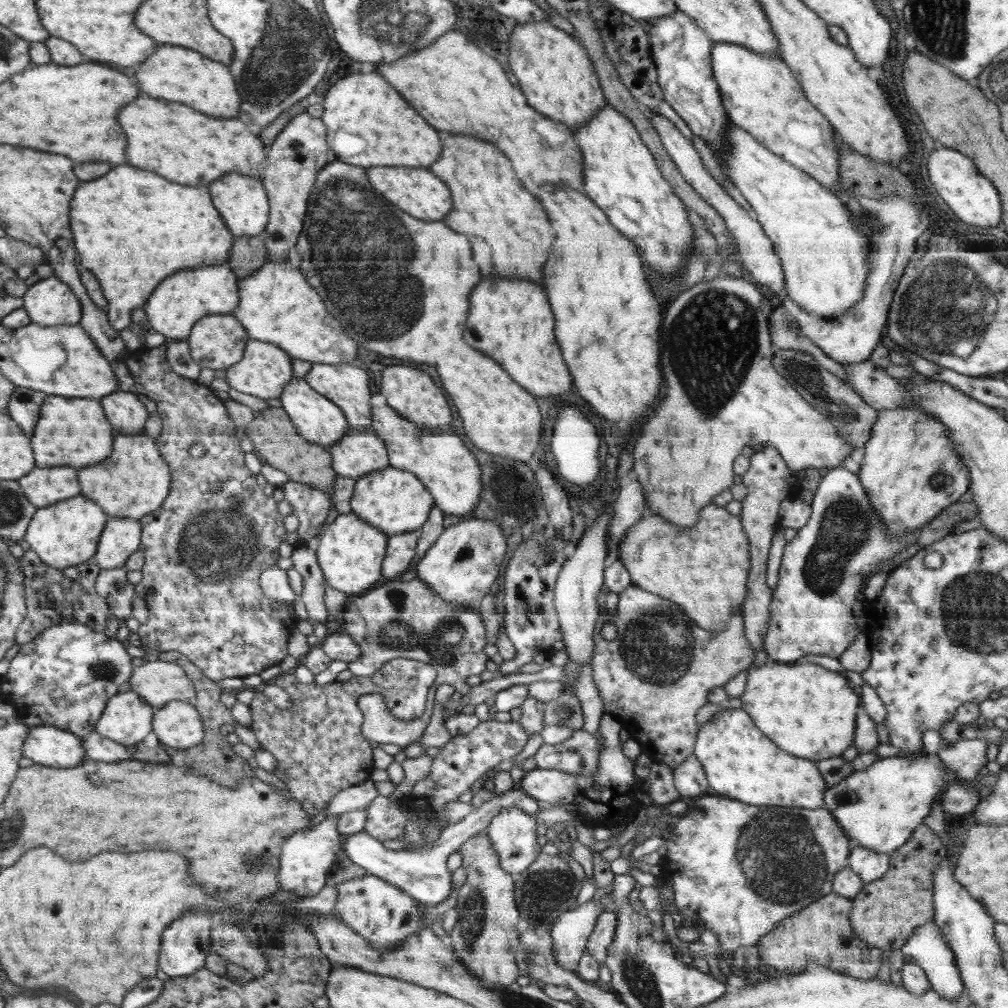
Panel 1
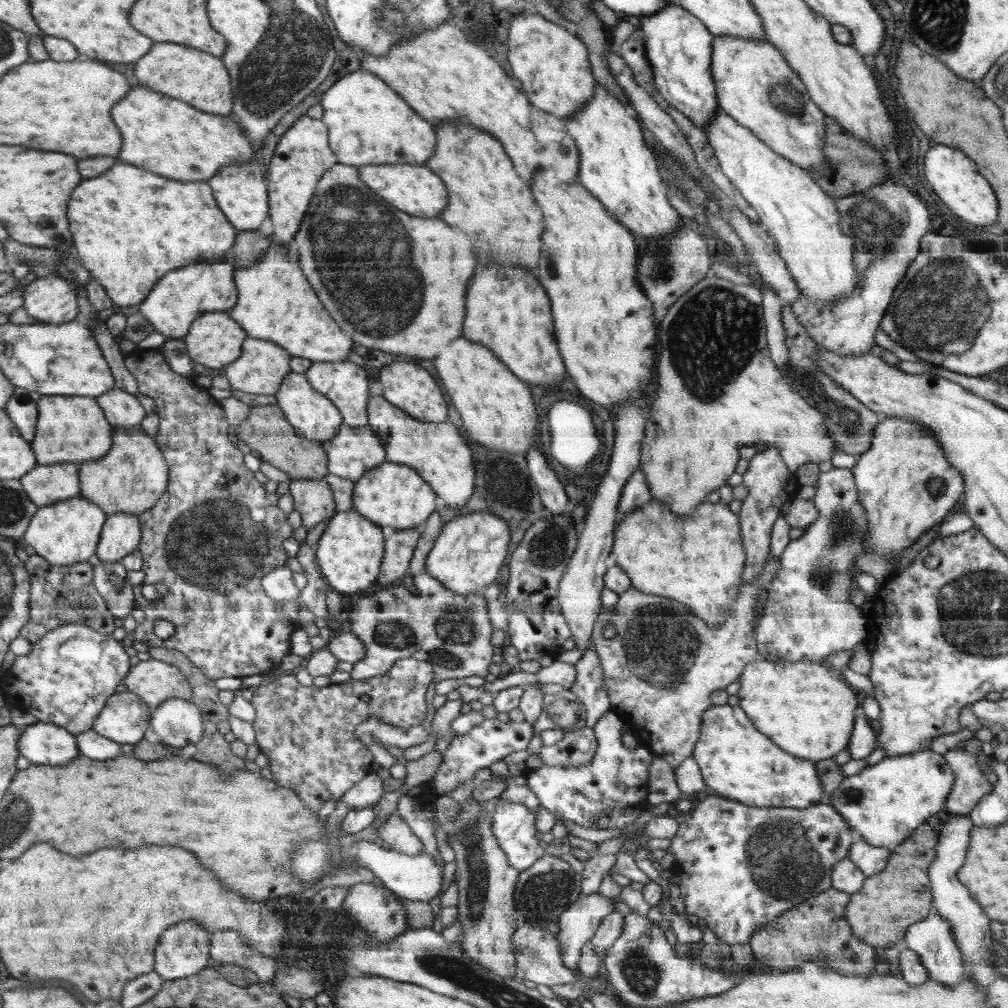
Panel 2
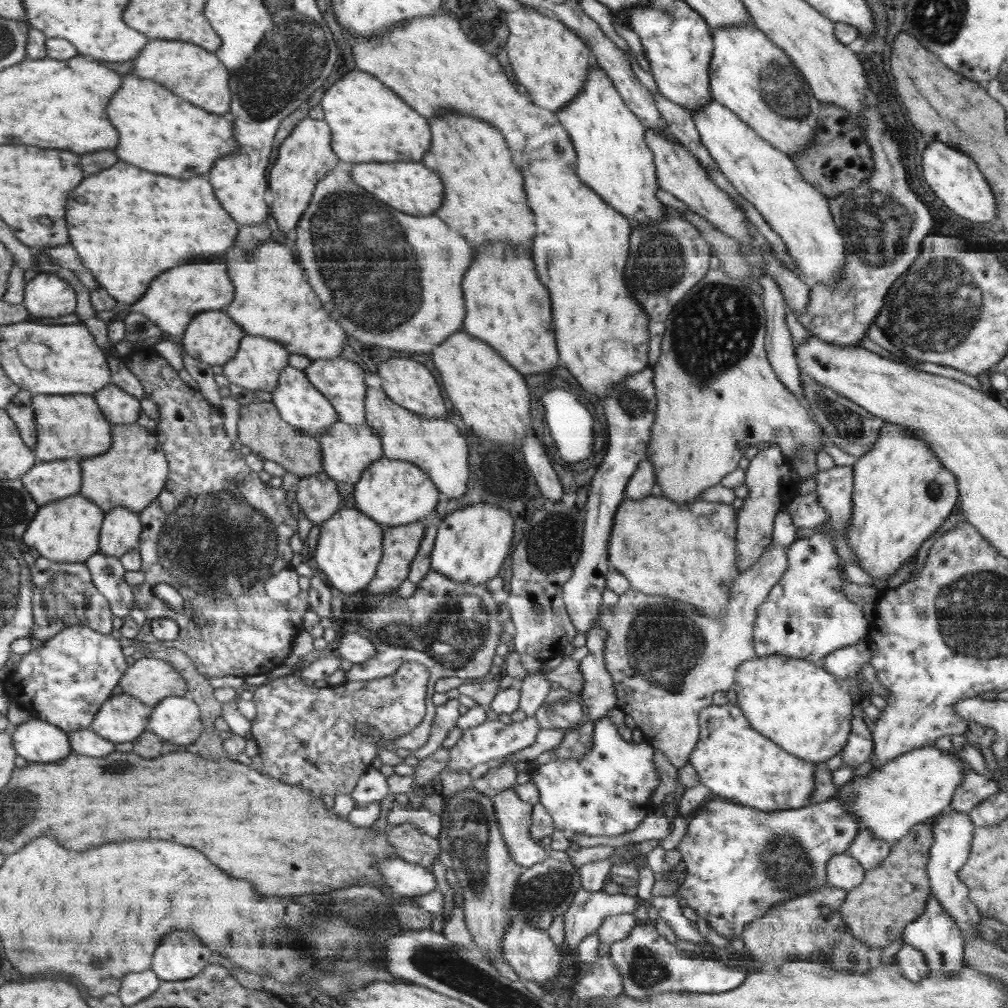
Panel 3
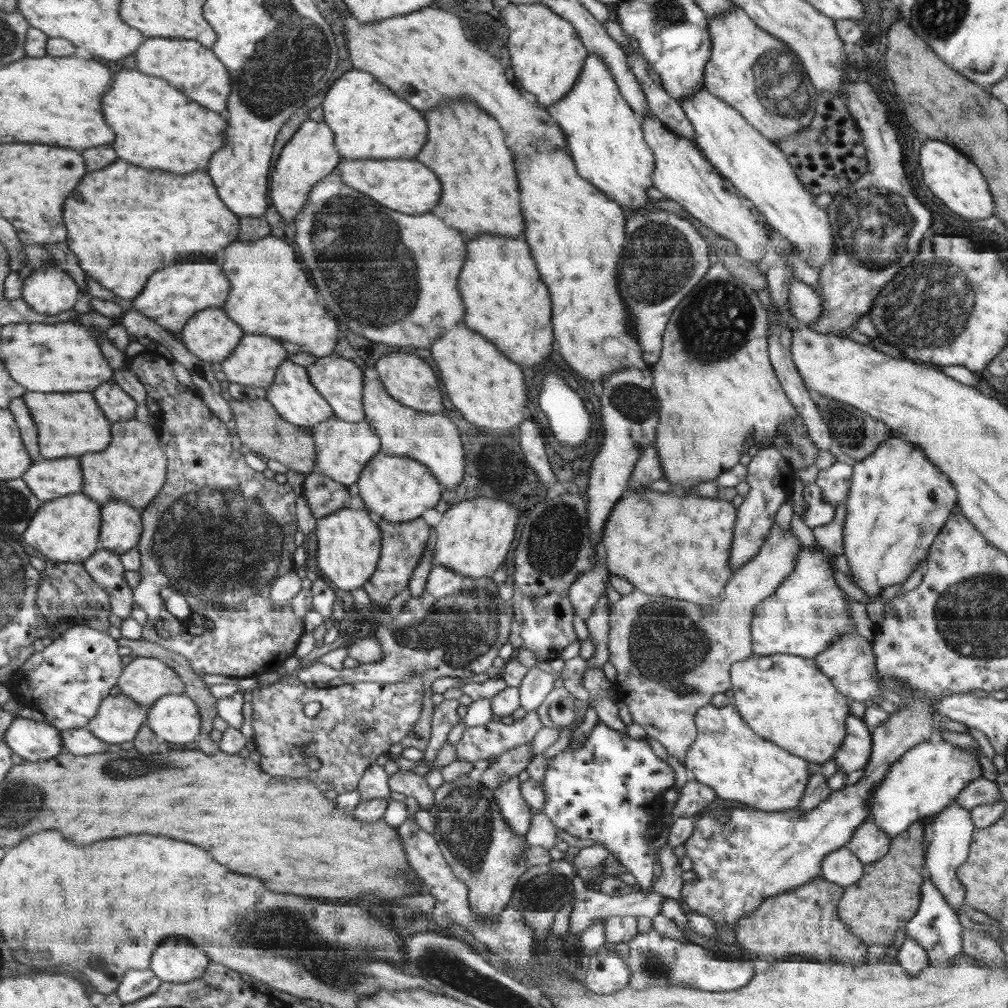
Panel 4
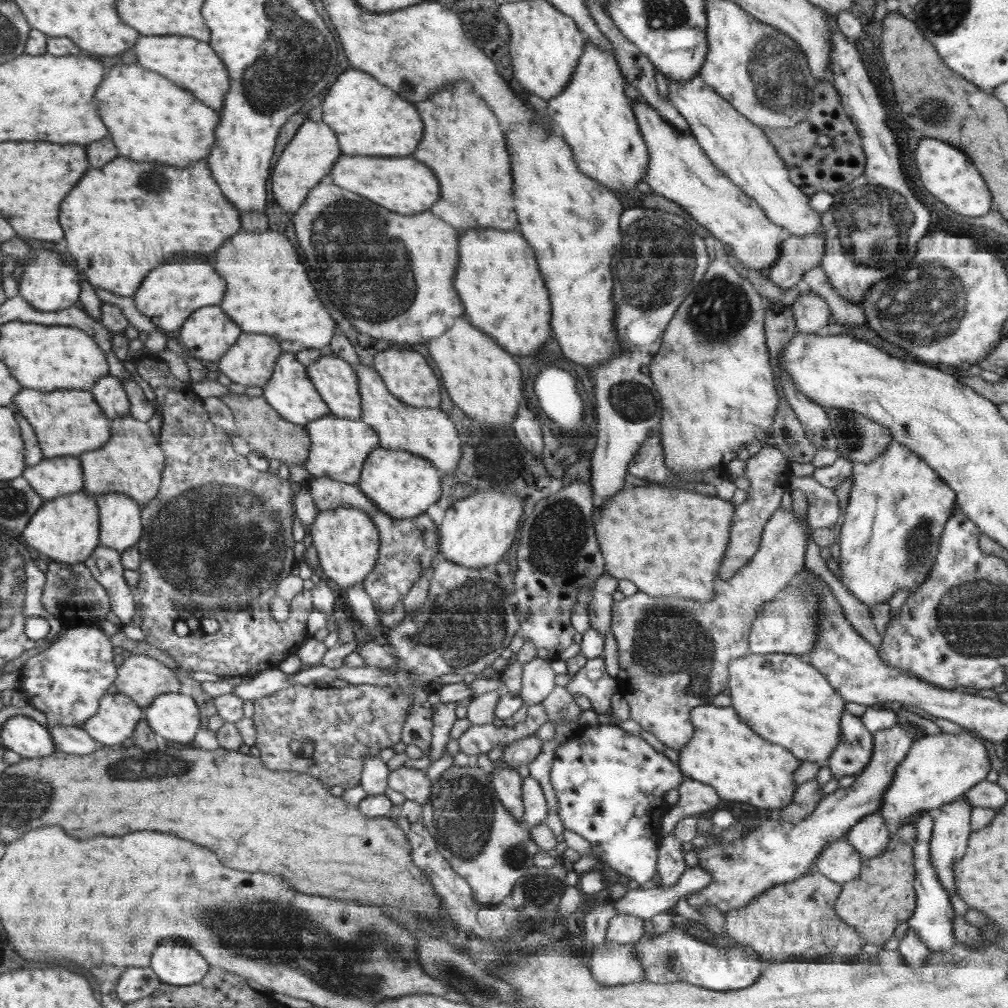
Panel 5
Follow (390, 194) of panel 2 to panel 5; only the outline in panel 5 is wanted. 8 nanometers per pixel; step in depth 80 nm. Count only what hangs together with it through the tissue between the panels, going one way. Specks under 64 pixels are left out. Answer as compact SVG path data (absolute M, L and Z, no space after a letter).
M344 156L338 158L328 179L336 186L352 190L372 202L396 210L400 214L418 214L428 210L440 196L440 186L434 172L422 162L406 156L406 158L388 158L370 156Z

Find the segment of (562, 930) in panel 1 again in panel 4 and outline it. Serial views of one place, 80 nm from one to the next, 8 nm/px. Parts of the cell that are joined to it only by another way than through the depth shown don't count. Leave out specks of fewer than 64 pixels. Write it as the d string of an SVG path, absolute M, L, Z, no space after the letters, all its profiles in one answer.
M579 875L572 879L571 885L574 888L575 896L570 912L569 929L572 934L581 935L587 928L596 922L597 918L608 918L616 915L644 916L653 919L659 914L661 904L666 900L664 895L660 895L652 890L642 893L637 888L624 896L608 896L598 889L589 889Z

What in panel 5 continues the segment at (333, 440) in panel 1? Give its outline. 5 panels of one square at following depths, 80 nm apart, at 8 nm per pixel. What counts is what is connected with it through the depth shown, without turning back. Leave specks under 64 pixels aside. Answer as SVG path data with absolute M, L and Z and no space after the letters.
M284 352L272 373L271 380L262 386L262 397L290 422L306 426L309 422L331 414L330 408L323 402L322 395L315 389L314 383L307 374L307 366L295 357L294 352Z

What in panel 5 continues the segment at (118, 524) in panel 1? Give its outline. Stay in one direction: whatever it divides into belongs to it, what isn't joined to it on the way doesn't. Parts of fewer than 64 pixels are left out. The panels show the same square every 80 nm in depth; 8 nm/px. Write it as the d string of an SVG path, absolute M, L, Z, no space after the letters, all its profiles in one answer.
M88 494L99 505L99 545L122 553L143 536L142 507L126 494Z

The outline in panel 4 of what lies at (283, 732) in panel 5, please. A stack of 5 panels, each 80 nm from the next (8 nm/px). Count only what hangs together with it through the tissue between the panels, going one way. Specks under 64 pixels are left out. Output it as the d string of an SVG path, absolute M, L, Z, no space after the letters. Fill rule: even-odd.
M284 673L277 683L252 692L253 742L260 753L259 766L274 777L306 779L316 784L323 793L334 790L340 795L354 791L358 789L366 768L380 755L388 754L390 747L400 743L413 728L423 707L424 691L425 686L418 673L414 673L409 681L358 681L326 688L308 688L295 673ZM309 702L319 702L321 706L320 712L312 718L303 713L303 707Z

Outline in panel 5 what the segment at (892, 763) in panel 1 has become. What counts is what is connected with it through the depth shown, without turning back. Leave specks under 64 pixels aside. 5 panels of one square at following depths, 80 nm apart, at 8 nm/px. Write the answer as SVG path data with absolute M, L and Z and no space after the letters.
M966 730L956 735L942 732L920 737L911 747L907 759L900 764L895 782L884 794L878 813L887 820L887 825L901 827L907 824L908 819L915 819L926 811L938 811L985 781L992 770L985 741L970 734L970 731L966 733Z

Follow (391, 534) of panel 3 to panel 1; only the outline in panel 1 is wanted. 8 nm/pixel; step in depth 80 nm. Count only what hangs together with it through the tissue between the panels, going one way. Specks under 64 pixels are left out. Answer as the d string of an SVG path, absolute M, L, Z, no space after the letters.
M408 531L390 537L387 557L384 558L383 575L384 578L392 579L392 576L404 572L416 554L416 542L420 536L419 531Z

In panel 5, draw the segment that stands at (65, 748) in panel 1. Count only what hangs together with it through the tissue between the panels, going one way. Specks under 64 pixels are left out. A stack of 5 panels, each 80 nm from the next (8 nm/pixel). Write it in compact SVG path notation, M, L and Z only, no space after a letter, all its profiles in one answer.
M25 715L14 716L5 724L3 745L22 758L45 758L58 751L48 726Z

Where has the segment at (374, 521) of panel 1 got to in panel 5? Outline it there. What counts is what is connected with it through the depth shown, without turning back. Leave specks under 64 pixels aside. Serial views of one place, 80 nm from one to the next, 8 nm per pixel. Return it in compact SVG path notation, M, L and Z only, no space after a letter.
M378 446L367 457L362 478L356 485L392 518L414 518L441 497L441 478L441 472L430 459L406 450L386 450Z

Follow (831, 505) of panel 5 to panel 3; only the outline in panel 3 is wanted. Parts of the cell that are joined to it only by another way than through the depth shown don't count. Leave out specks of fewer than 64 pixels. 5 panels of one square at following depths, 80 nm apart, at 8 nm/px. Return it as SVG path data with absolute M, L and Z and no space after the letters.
M816 491L804 496L798 494L788 503L786 509L790 513L792 524L797 528L816 527L829 517L826 509L818 502Z

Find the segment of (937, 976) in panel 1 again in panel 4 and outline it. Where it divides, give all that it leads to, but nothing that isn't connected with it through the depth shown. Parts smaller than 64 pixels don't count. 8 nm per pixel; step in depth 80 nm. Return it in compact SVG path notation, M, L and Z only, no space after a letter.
M924 871L923 887L920 890L921 904L914 917L906 924L907 938L913 938L927 952L930 965L948 968L953 958L963 952L963 927L958 921L958 914L946 902L944 895L932 885L930 876Z

